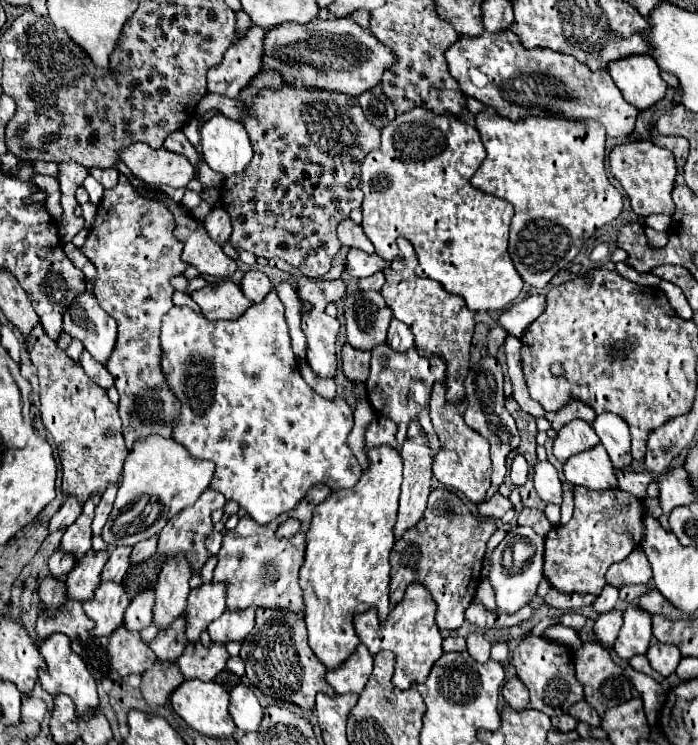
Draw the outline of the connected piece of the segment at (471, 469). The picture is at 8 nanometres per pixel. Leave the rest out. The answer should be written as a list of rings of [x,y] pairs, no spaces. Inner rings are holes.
[[[437,382],[433,386],[429,402],[431,422],[441,440],[441,448],[433,460],[433,474],[441,484],[463,492],[471,502],[479,504],[485,500],[485,492],[491,486],[491,460],[487,440],[483,440],[483,436],[479,436],[477,432],[471,432],[471,428],[467,428],[467,424],[463,422],[461,412],[455,412],[455,408],[445,402],[445,390],[445,384]]]

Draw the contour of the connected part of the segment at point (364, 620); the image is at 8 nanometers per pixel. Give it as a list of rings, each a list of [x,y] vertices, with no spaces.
[[[411,582],[407,586],[403,600],[391,608],[389,616],[383,622],[377,618],[377,608],[369,608],[367,612],[355,616],[355,630],[371,654],[377,654],[379,650],[391,650],[397,656],[393,684],[401,690],[407,690],[411,684],[423,682],[431,672],[431,666],[443,654],[443,638],[435,624],[435,602],[431,600],[427,588],[419,582]]]

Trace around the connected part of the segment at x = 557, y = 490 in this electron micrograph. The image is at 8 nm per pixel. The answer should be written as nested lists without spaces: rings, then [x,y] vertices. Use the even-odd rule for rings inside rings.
[[[537,460],[535,462],[535,468],[533,468],[533,482],[535,482],[535,488],[537,488],[537,494],[549,504],[561,504],[561,496],[563,496],[563,490],[561,490],[561,480],[557,476],[557,470],[551,462],[541,462]]]

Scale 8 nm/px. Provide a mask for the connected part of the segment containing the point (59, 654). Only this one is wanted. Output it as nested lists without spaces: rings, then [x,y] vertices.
[[[51,634],[43,640],[43,644],[39,644],[39,652],[45,658],[45,668],[39,668],[39,682],[41,686],[49,692],[49,694],[67,694],[75,706],[79,716],[85,716],[91,710],[99,708],[99,698],[97,698],[97,688],[95,688],[95,680],[89,674],[89,670],[85,668],[85,662],[81,660],[79,654],[75,654],[69,646],[69,638],[65,634]]]

